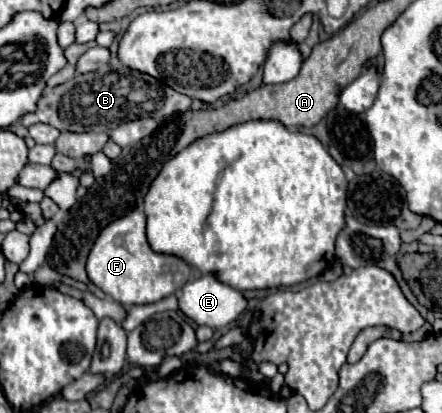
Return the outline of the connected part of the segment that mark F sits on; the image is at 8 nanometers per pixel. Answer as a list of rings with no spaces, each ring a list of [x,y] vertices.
[[[132,211],[108,223],[96,237],[88,261],[88,279],[100,287],[108,297],[122,305],[156,303],[178,291],[190,275],[190,265],[172,255],[154,253],[146,241],[146,217],[142,211]]]

